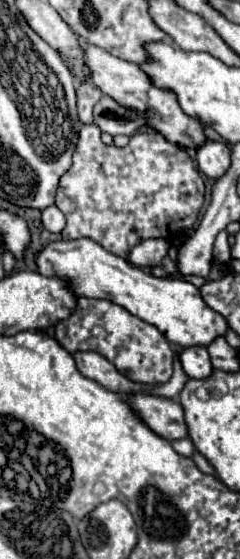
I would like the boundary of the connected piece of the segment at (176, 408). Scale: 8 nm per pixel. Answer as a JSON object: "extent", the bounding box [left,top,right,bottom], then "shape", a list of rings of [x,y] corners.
{"extent":[129,393,189,441],"shape":[[[139,393],[139,395],[129,395],[129,403],[157,435],[169,441],[183,439],[189,435],[183,417],[183,407],[179,401]]]}

